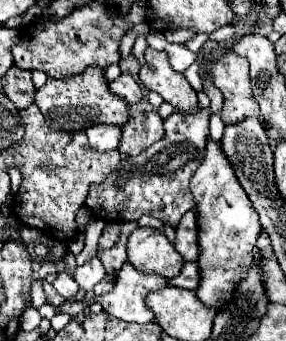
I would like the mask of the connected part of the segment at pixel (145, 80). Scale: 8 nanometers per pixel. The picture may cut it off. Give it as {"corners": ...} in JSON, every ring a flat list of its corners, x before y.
{"corners":[[151,47,145,49,145,59,153,69,141,67,139,81,149,89,157,91,167,103,171,103,177,111,191,113,197,109,197,93,191,89,183,73,177,73,171,69,167,53,153,51]]}

